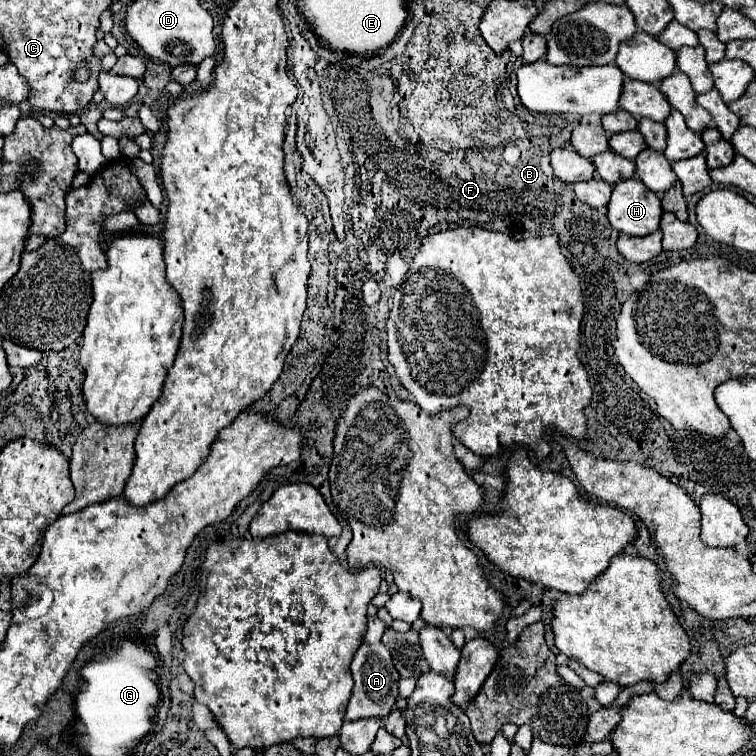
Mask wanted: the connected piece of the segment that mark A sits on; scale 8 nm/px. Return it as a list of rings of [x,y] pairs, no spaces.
[[[369,616],[363,644],[359,646],[359,650],[355,652],[355,658],[351,662],[351,674],[353,674],[355,686],[353,686],[353,694],[349,698],[349,704],[347,704],[345,720],[359,720],[359,718],[369,718],[369,716],[387,716],[391,712],[395,700],[397,700],[397,682],[401,676],[393,666],[393,658],[391,658],[389,650],[381,644],[381,636],[388,628],[397,632],[407,632],[411,629],[411,625],[394,620],[391,626],[387,627],[377,616]]]

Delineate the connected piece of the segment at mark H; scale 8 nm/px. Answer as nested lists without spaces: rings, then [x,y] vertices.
[[[621,180],[613,186],[609,200],[609,222],[627,236],[647,236],[659,230],[663,216],[661,200],[641,180]]]

